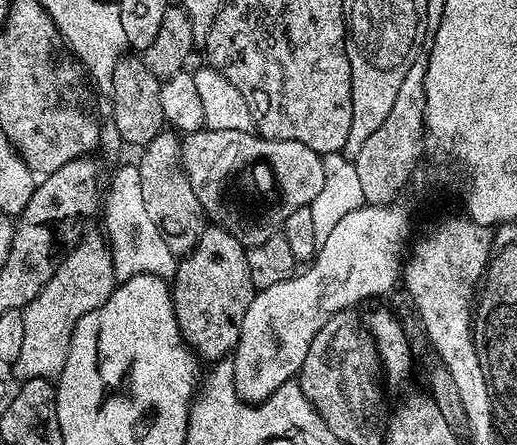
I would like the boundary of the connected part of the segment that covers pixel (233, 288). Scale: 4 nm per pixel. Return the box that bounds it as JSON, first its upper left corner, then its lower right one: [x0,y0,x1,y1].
[171,224,255,359]

